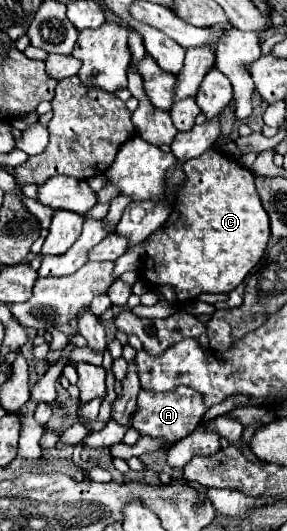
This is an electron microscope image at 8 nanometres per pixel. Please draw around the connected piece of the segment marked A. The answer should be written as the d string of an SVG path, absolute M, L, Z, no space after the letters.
M179 386L175 392L159 394L141 388L137 397L137 414L133 416L133 428L137 428L141 436L161 436L165 438L165 444L173 444L197 428L205 410L207 406L203 404L201 394L187 386Z

